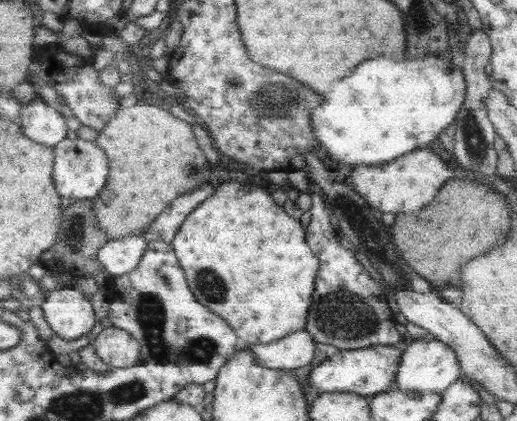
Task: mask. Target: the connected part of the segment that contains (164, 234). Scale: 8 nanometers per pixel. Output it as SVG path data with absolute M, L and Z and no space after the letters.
M206 183L185 195L180 195L147 229L145 236L148 243L163 241L172 244L187 216L195 211L211 193L215 193L215 187L211 183Z

